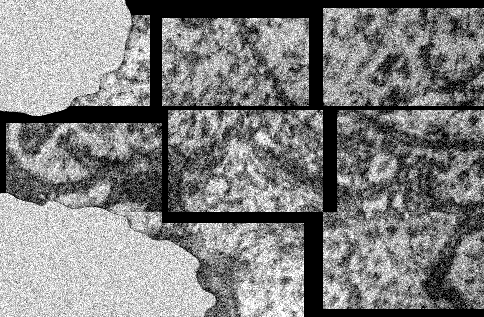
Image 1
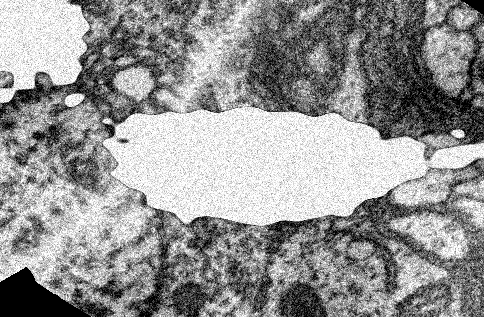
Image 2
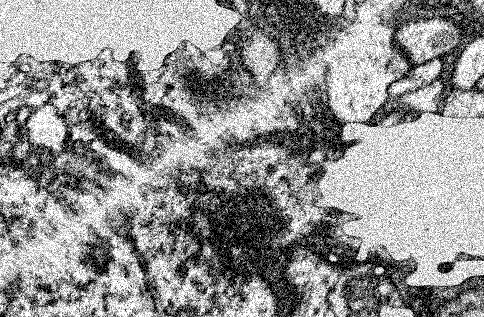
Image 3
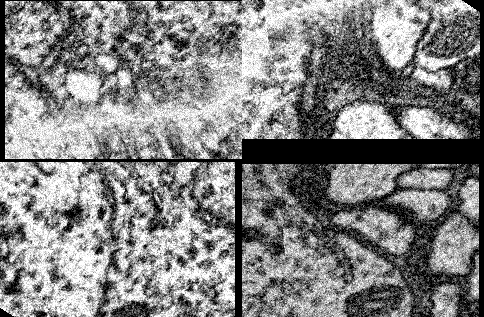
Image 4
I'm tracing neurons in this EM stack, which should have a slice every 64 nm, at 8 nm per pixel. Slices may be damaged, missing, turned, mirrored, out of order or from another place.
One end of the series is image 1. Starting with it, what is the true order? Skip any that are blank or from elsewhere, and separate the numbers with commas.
1, 4, 2, 3

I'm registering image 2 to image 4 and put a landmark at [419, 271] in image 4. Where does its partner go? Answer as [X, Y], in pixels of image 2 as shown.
[464, 276]

